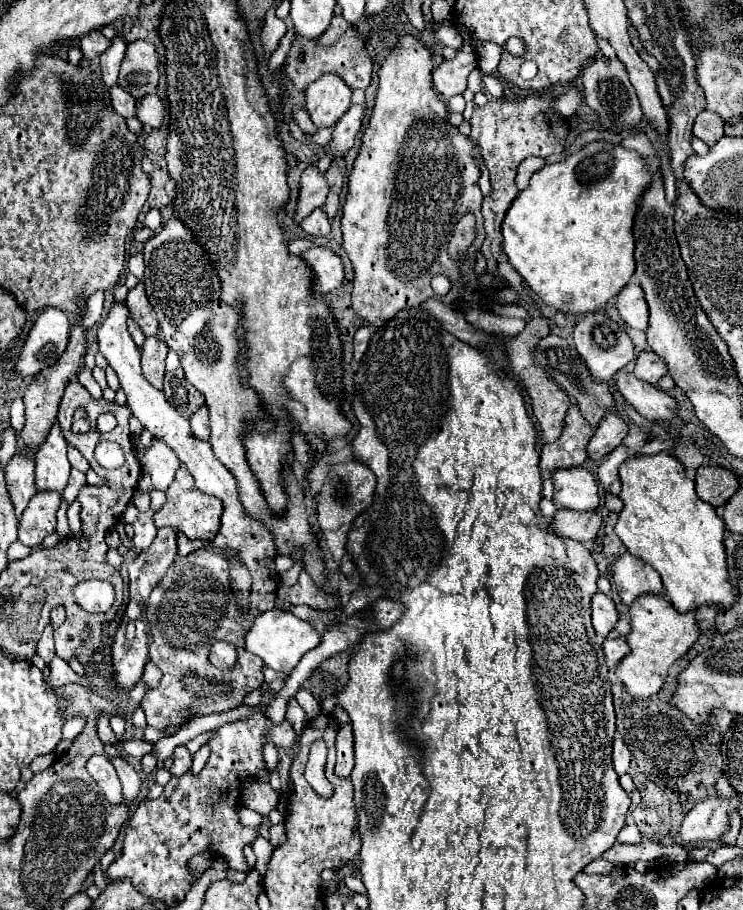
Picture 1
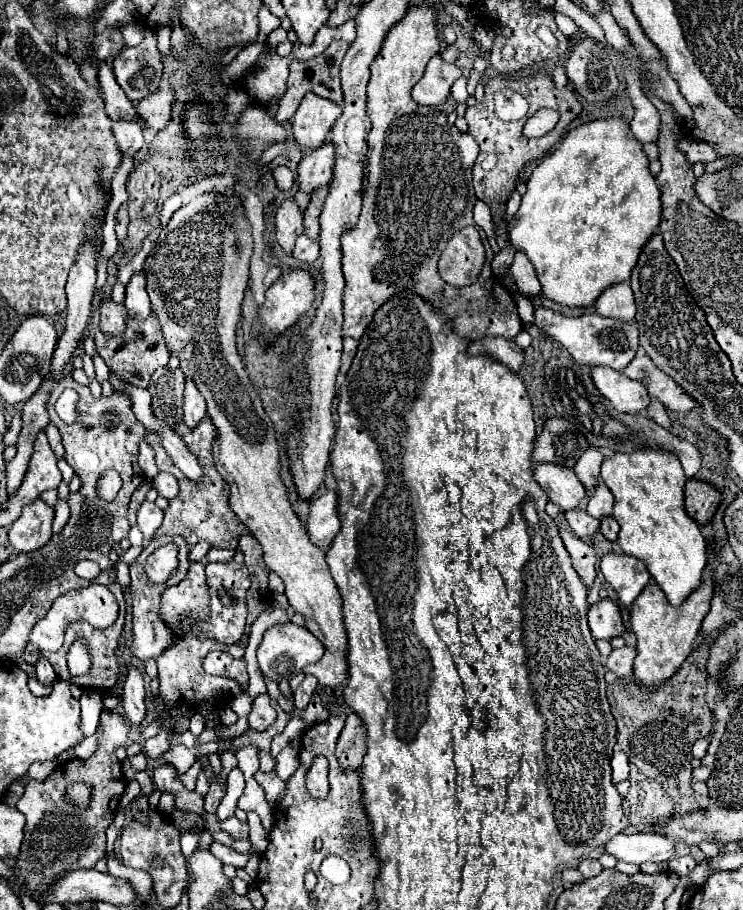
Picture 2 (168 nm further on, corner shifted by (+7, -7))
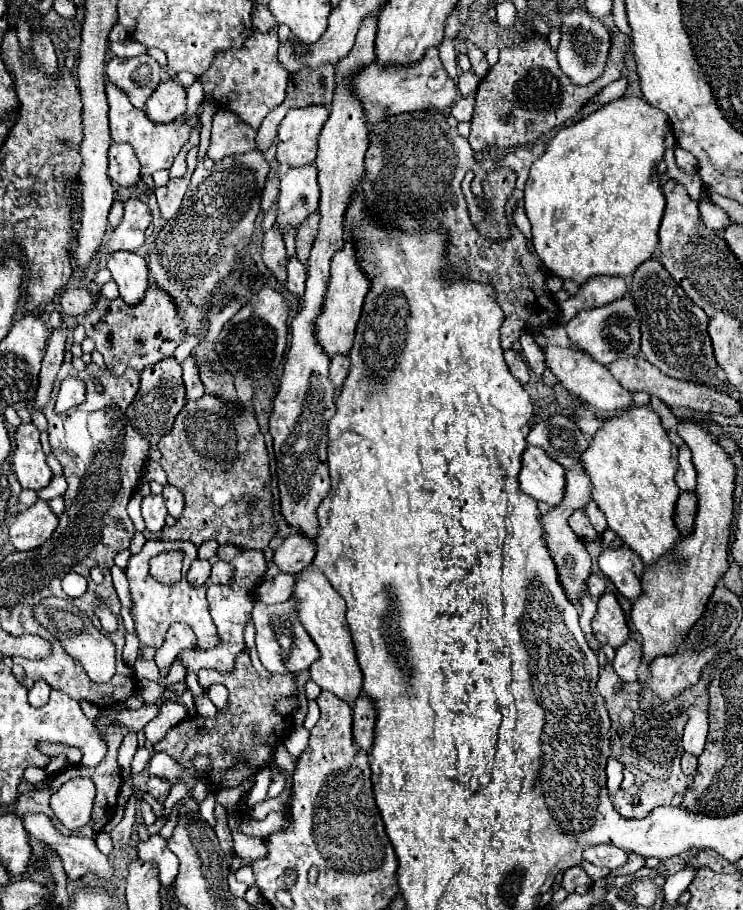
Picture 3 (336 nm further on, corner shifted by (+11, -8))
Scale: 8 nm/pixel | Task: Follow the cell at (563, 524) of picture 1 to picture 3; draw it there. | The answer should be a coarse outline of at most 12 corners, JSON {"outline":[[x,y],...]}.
{"outline":[[582,509],[572,513],[570,527],[582,541],[596,541],[596,531]]}

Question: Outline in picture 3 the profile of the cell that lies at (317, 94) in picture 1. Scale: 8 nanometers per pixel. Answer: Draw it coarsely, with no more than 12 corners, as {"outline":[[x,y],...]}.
{"outline":[[290,109],[276,159],[292,167],[316,159],[328,109]]}

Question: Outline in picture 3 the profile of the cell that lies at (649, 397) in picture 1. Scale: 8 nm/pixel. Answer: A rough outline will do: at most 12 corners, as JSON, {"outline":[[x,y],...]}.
{"outline":[[548,347],[546,365],[572,395],[602,411],[632,393],[590,355]]}

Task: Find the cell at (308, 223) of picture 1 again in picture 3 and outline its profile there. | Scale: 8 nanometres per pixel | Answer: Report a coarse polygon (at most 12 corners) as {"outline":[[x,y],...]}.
{"outline":[[294,255],[288,259],[286,287],[300,299],[304,295],[306,267]]}

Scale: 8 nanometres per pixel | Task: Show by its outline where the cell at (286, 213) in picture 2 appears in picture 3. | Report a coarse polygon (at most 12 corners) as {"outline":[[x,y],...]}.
{"outline":[[276,225],[264,233],[264,263],[286,283],[286,245]]}

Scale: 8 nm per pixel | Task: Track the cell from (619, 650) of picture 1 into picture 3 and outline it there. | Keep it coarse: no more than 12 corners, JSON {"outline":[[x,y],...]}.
{"outline":[[630,639],[612,661],[622,681],[636,681],[640,643]]}

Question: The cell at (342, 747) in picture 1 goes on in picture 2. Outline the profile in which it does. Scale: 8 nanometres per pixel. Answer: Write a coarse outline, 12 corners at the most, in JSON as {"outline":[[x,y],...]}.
{"outline":[[350,710],[336,744],[342,768],[360,768],[366,726]]}

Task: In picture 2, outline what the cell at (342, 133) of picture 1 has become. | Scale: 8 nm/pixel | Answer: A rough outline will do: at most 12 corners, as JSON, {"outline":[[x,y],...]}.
{"outline":[[332,144],[306,154],[298,190],[312,194],[332,180]]}

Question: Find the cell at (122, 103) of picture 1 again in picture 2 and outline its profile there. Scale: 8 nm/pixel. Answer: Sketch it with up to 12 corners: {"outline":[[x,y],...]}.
{"outline":[[122,120],[112,132],[124,156],[134,158],[144,146],[138,124]]}

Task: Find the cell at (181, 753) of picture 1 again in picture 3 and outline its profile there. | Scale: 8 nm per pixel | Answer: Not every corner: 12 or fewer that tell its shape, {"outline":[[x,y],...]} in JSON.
{"outline":[[162,777],[148,779],[148,793],[164,801],[170,783]]}

